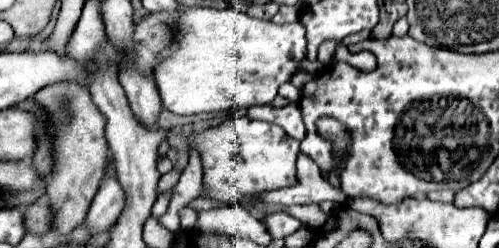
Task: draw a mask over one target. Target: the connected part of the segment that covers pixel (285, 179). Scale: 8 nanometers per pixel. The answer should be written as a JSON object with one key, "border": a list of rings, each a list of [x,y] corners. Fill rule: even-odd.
{"border":[[[234,118],[216,128],[196,132],[192,144],[198,144],[204,168],[204,188],[200,198],[210,198],[224,204],[234,204],[234,200],[248,204],[258,204],[262,192],[272,192],[298,184],[296,156],[300,142],[290,138],[280,126],[260,120]]]}

